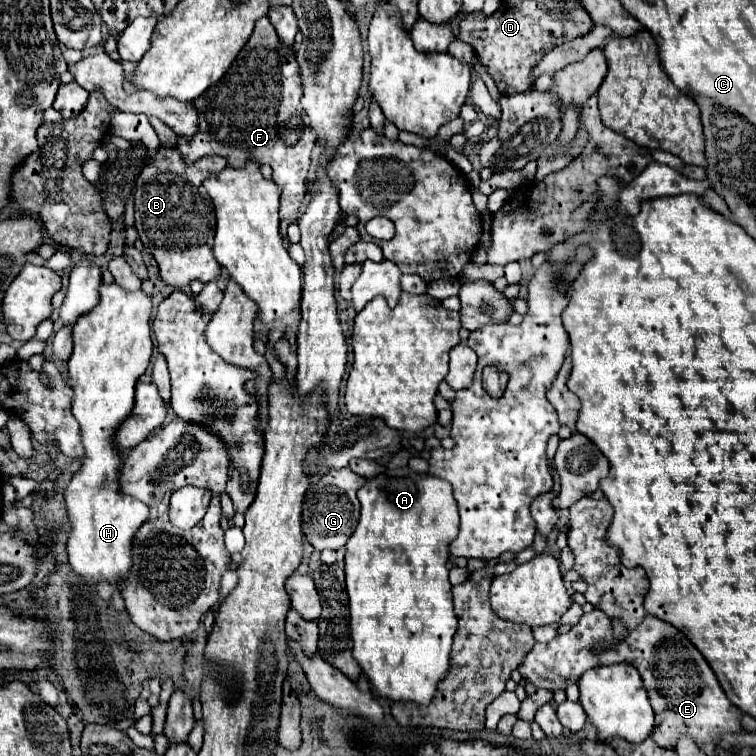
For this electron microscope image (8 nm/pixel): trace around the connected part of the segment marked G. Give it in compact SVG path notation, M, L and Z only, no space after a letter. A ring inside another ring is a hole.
M349 468L325 472L305 494L303 502L303 534L315 550L339 550L347 544L359 522L357 490L365 484L365 478L353 474Z

